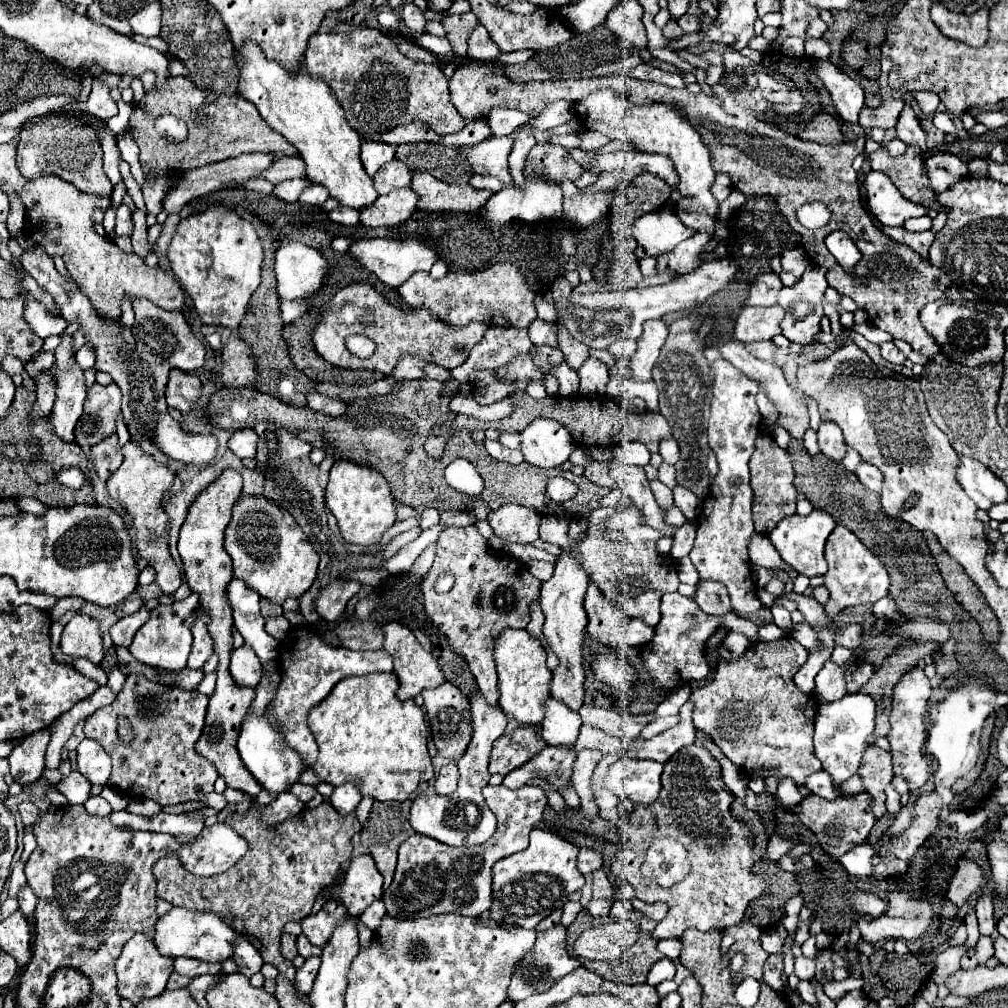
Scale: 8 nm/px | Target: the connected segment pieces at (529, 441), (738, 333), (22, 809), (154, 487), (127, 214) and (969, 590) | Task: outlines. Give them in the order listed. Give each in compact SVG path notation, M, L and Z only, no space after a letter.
M537 419L521 431L521 453L535 467L559 467L573 451L573 437L557 421Z
M779 305L771 307L743 307L739 317L735 319L733 335L743 343L771 341L781 333L781 319L785 311Z
M27 799L19 803L19 813L21 813L21 819L23 819L25 827L33 825L39 819L39 807L33 801L27 801Z
M133 441L123 445L123 457L125 459L123 459L121 467L109 477L107 489L109 489L111 497L115 497L131 517L137 555L147 559L147 563L155 567L157 585L161 587L163 593L171 595L179 589L183 579L181 579L181 571L177 569L177 565L169 553L169 517L161 505L161 497L165 495L165 489L169 489L169 485L173 485L173 477L177 473L173 469L165 467L163 463L159 463L149 453L143 453L143 449L139 445L133 445Z
M121 203L117 207L117 221L115 221L115 233L117 235L131 235L133 231L133 221L131 221L131 209Z
M925 533L925 539L927 539L931 555L935 557L935 563L939 567L941 577L945 579L949 591L963 605L963 609L967 609L979 621L983 635L987 639L997 639L999 623L997 623L997 617L993 615L993 611L989 609L983 593L967 577L965 569L961 569L961 565L957 565L957 561L953 561L953 557L949 557L949 553L945 553L945 549L941 549L941 543L933 537L933 533Z

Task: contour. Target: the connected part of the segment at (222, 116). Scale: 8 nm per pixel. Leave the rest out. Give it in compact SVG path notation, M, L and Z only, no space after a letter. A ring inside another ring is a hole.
M173 77L169 79L167 87L161 91L149 91L145 93L143 101L133 105L133 115L127 127L127 133L137 141L141 147L141 163L149 165L155 171L165 171L167 167L177 171L189 171L195 167L203 167L215 161L231 159L243 153L281 153L281 155L297 155L297 149L281 137L277 131L273 131L257 113L255 105L243 99L241 95L215 95L205 93L197 89L189 79L185 77ZM203 111L211 117L211 127L199 127L195 125L191 113ZM161 115L175 115L183 119L189 127L187 141L183 143L169 143L155 131L155 119Z

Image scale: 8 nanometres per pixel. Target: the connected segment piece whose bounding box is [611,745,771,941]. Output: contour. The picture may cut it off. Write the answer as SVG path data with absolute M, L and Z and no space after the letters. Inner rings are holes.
M699 745L685 747L685 749L677 751L677 753L665 763L665 769L663 769L663 775L661 775L661 783L663 783L663 785L661 785L661 793L659 793L657 801L653 801L653 805L647 805L647 807L645 807L645 805L635 805L635 809L633 809L625 819L621 819L621 821L617 823L619 831L627 835L627 845L625 845L623 851L619 851L617 859L613 861L613 864L611 865L612 873L620 880L625 879L625 881L629 881L631 887L633 887L633 891L635 891L635 895L637 895L639 899L643 899L643 901L647 901L647 903L663 901L663 903L669 905L669 913L667 913L667 917L661 919L661 921L657 923L657 927L651 931L651 937L653 937L655 941L661 941L661 939L681 939L681 935L685 933L685 929L691 929L691 927L693 927L693 929L699 929L699 931L709 931L709 929L713 929L713 927L721 927L721 929L725 929L725 927L729 927L729 925L739 923L739 921L743 919L743 913L745 913L747 903L749 903L751 899L761 897L761 895L769 895L771 881L769 881L767 877L761 877L761 875L753 873L753 865L755 865L755 859L753 859L753 853L755 853L753 831L751 831L751 825L749 825L749 823L739 821L739 819L731 813L731 805L733 805L733 801L735 801L735 795L725 787L725 781L723 781L723 777L721 777L721 765L719 765L719 761L717 761L707 749L703 749L703 747L699 747ZM655 839L661 839L661 853L653 855L653 857L659 857L659 859L655 861L655 865L647 865L647 859L649 859L649 847L653 845Z

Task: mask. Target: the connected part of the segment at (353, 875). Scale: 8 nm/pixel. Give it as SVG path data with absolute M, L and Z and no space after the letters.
M361 855L351 859L349 873L339 885L333 885L325 891L327 901L339 901L347 909L355 909L355 917L359 917L375 899L383 893L383 877L375 867L371 855Z

